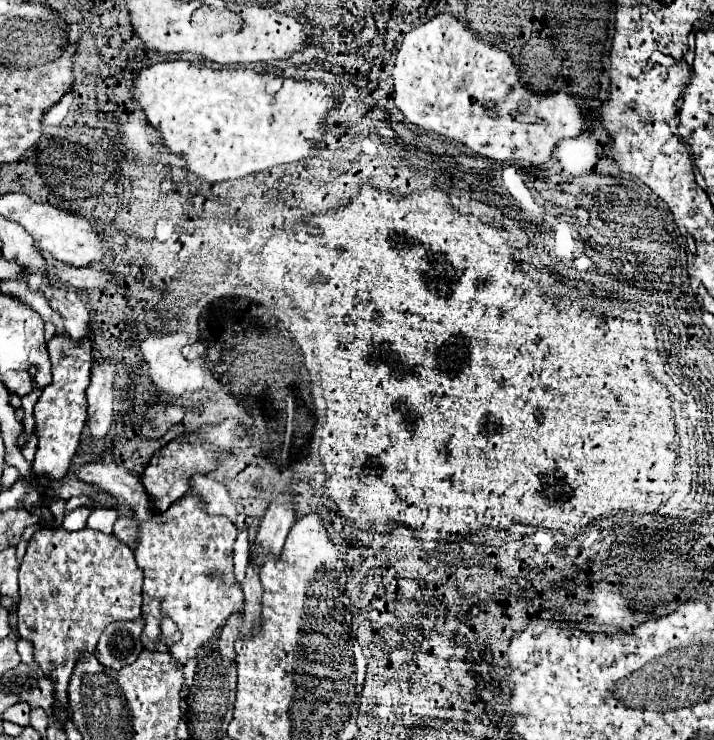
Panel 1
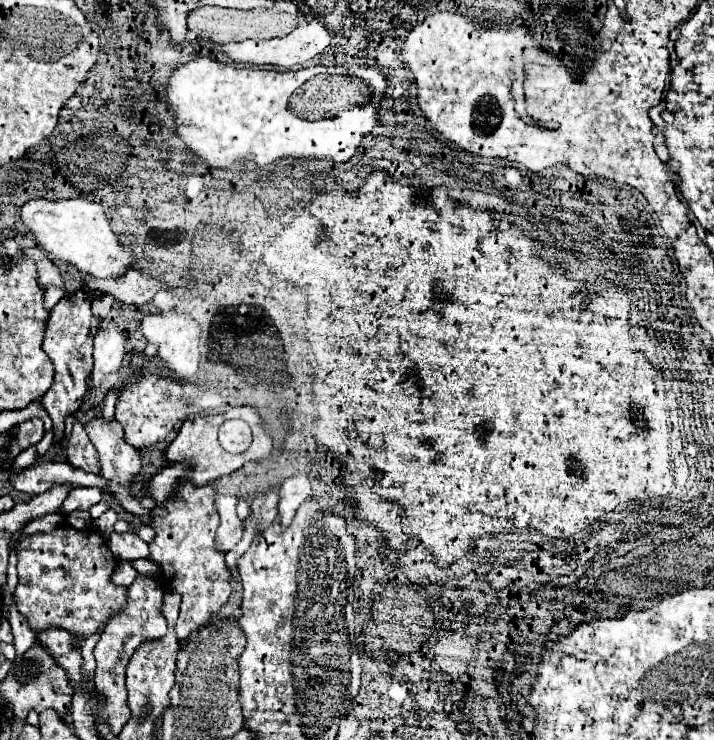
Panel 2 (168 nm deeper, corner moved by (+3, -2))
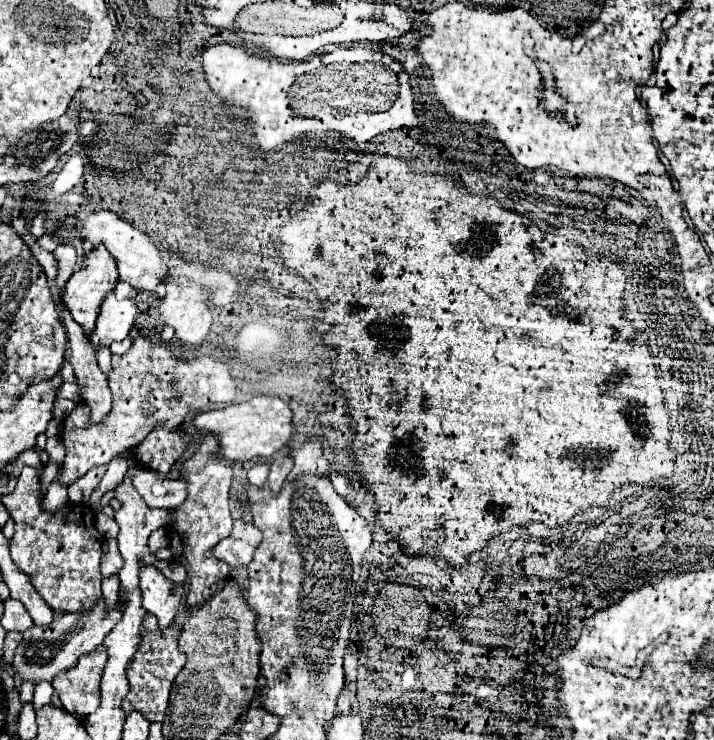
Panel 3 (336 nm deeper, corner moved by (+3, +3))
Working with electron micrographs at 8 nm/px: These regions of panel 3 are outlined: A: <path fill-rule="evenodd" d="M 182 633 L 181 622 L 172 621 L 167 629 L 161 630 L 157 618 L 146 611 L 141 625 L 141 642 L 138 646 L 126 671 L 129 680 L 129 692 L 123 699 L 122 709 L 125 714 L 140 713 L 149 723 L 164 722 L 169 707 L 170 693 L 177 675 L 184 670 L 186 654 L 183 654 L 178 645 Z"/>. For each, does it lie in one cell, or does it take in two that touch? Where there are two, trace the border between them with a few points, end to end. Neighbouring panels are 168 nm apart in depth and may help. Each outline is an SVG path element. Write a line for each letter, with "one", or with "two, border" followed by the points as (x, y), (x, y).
A: one

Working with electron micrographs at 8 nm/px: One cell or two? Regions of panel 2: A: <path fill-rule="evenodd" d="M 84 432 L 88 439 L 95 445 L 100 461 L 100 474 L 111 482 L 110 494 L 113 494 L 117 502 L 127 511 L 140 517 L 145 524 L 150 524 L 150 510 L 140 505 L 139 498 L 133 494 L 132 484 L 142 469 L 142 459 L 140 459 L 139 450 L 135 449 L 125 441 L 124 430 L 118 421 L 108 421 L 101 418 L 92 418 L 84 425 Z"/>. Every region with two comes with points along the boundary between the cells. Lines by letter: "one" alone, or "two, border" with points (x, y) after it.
A: one

